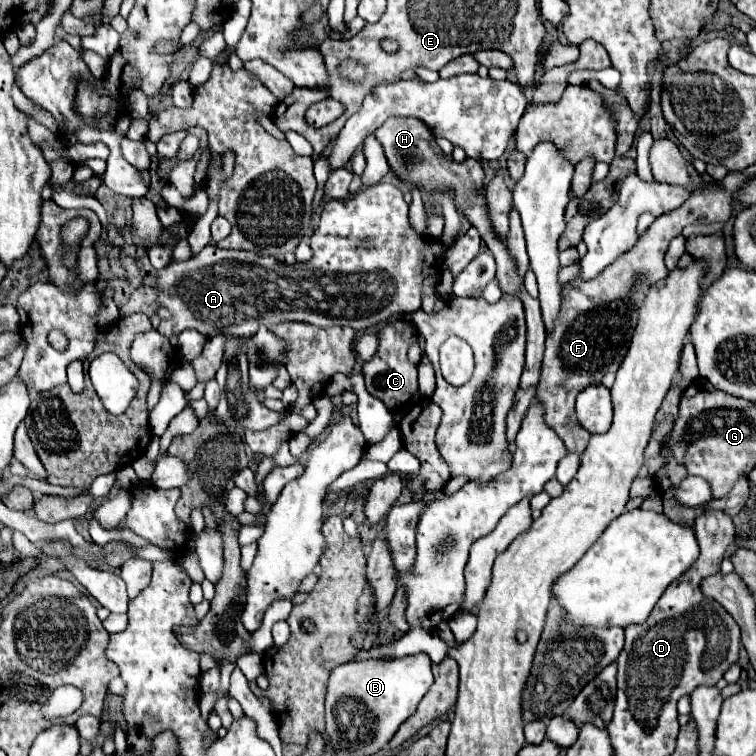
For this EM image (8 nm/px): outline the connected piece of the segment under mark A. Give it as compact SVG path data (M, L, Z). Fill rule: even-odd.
M380 182L380 184L374 184L370 188L366 188L364 192L358 192L354 196L348 196L348 198L342 198L342 200L328 200L322 208L322 218L320 218L320 224L318 228L314 230L312 238L310 238L310 248L312 248L312 258L304 264L292 264L288 266L286 262L278 260L278 258L272 258L272 256L262 256L262 254L252 254L252 252L244 252L244 250L224 250L224 248L218 248L218 246L204 246L202 252L198 256L192 256L190 260L186 262L174 262L166 268L162 268L158 272L158 296L160 296L160 302L162 306L170 308L170 312L174 314L172 320L162 320L156 330L160 330L160 334L166 334L166 338L170 338L172 334L180 334L182 330L186 328L194 328L198 330L200 334L204 334L206 338L210 336L216 336L216 334L234 334L234 336L252 336L258 326L276 326L280 322L308 322L312 326L320 326L320 328L332 328L332 326L350 326L354 330L366 330L370 326L378 326L382 322L388 322L392 316L396 314L410 314L410 312L416 312L420 310L420 296L422 296L422 282L426 278L426 272L422 270L422 264L424 264L424 256L428 254L428 250L440 250L438 244L430 244L430 240L418 236L410 224L408 224L408 204L404 202L402 198L402 192L392 186L392 184L386 184L386 182Z

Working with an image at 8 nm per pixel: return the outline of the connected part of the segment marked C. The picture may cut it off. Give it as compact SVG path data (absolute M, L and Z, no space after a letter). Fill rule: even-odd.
M404 318L396 320L396 322L388 322L380 332L378 332L378 350L372 356L370 362L366 362L362 366L362 374L366 380L366 390L380 398L388 410L396 412L402 406L406 406L412 396L418 392L418 372L416 366L412 366L406 358L406 352L410 348L412 342L416 342L416 328L412 322L406 322Z

